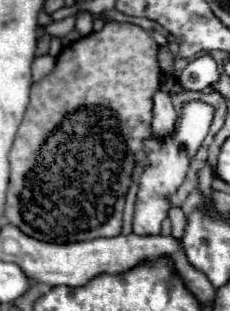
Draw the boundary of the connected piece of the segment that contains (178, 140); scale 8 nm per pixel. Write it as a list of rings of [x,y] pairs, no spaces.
[[[188,102],[188,104],[184,104],[182,116],[178,118],[176,132],[166,142],[160,142],[156,138],[144,140],[144,150],[142,152],[148,156],[148,166],[144,168],[144,172],[140,176],[136,210],[134,210],[134,234],[138,234],[138,236],[160,234],[162,220],[168,216],[168,210],[170,210],[166,196],[182,184],[182,180],[186,176],[186,170],[190,166],[190,158],[194,156],[194,152],[202,144],[204,136],[208,134],[212,116],[214,116],[212,106],[202,104],[202,102]]]

